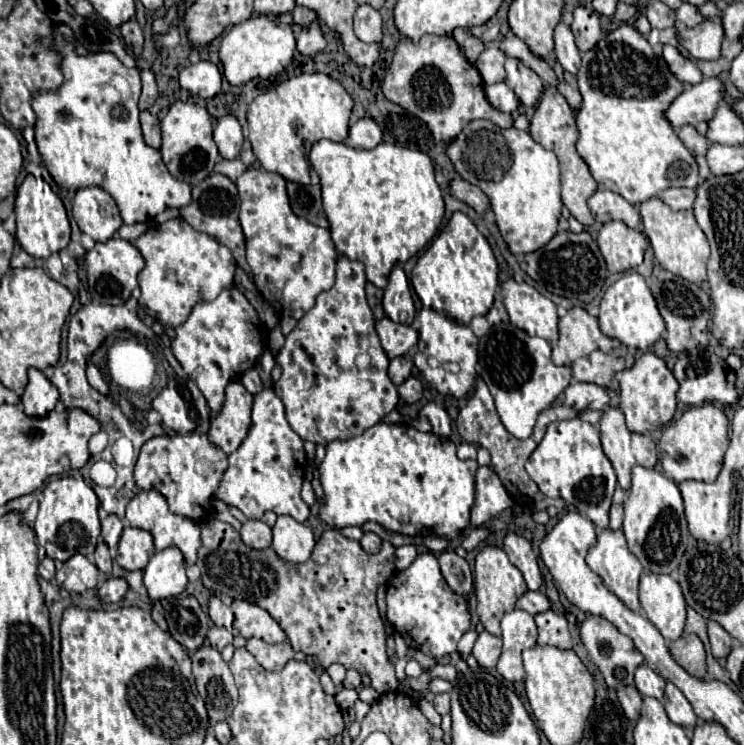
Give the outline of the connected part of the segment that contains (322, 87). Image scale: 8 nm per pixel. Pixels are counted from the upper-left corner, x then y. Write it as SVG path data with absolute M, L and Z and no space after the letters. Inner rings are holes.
M302 73L276 89L258 95L248 107L248 139L252 151L266 171L278 173L288 181L308 185L310 165L306 159L308 147L320 139L344 141L348 137L348 121L352 113L350 93L330 75ZM292 123L298 123L298 129Z

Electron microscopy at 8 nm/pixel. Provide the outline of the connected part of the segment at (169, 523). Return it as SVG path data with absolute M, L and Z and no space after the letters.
M156 489L150 491L138 491L132 501L126 505L126 519L132 527L146 529L154 537L156 551L162 551L166 547L178 547L186 559L186 563L196 561L196 553L200 549L200 525L188 517L180 517L168 509L166 497L158 493Z

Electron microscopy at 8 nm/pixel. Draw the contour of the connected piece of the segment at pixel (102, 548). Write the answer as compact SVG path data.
M100 539L98 547L96 547L96 551L94 551L94 563L96 563L96 567L98 567L102 573L110 573L110 571L112 571L112 557L110 557L108 547L106 547L106 543L104 543L102 539Z

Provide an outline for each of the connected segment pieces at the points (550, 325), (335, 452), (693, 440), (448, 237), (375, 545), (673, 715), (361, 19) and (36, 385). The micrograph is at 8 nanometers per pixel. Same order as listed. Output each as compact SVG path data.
M508 279L502 285L502 299L514 327L542 337L550 345L558 341L558 313L548 297L528 283Z
M378 423L370 429L366 429L362 435L358 437L350 437L350 439L336 439L336 441L330 441L326 445L326 457L322 461L322 465L318 467L318 473L320 473L320 485L326 493L322 505L320 505L320 517L332 525L332 527L348 527L348 525L362 525L366 521L374 521L374 523L380 523L384 529L388 531L396 531L396 533L404 533L404 535L438 535L438 537L446 537L450 541L454 541L458 537L458 531L466 531L468 525L470 525L470 509L472 509L472 503L474 503L474 473L478 469L478 463L476 461L462 461L456 457L456 443L452 443L450 439L444 439L444 437L438 437L434 433L422 433L414 427L404 427L404 425L386 425L386 423Z
M712 403L690 407L682 417L674 419L660 437L660 461L664 473L674 483L682 483L688 479L712 483L722 469L728 443L728 419L722 409Z
M460 211L452 213L448 225L418 259L412 271L412 287L424 307L446 313L460 323L470 323L472 317L488 313L498 287L498 263L490 243L468 215Z
M364 533L362 539L360 539L360 545L368 553L378 553L380 551L380 545L382 545L382 539L376 533Z
M670 681L666 683L666 691L664 691L664 707L666 707L670 721L674 721L676 725L696 727L698 717L692 711L692 705L684 697L684 693L676 685L672 685Z
M360 5L354 13L354 33L364 43L378 43L382 39L382 17L370 5Z
M28 369L28 379L30 381L22 395L24 413L30 417L44 417L58 403L58 389L38 369Z

